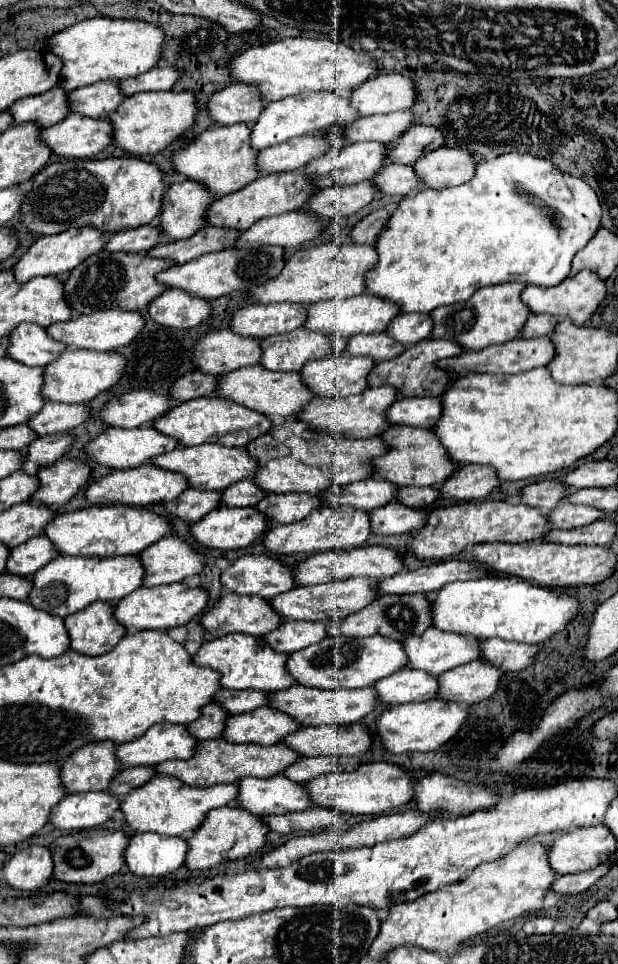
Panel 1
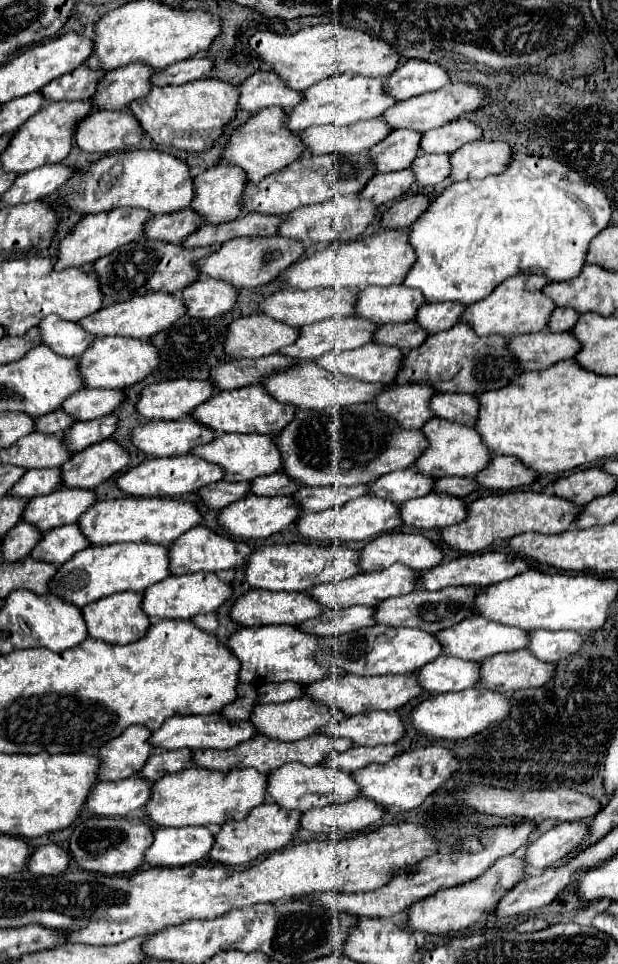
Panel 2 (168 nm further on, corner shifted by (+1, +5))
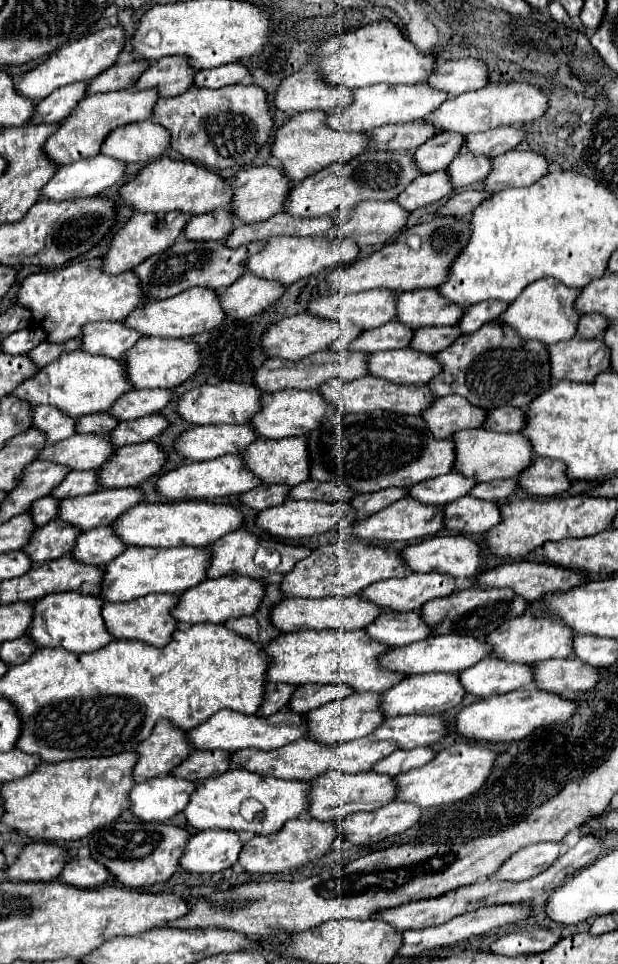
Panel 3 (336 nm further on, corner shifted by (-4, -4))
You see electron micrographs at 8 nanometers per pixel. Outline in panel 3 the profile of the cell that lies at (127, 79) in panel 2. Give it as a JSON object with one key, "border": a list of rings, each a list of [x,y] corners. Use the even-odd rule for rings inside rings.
{"border":[[[162,57],[162,61],[156,61],[148,71],[142,73],[134,87],[156,87],[160,97],[170,97],[186,93],[194,85],[194,75],[196,69],[186,57]]]}

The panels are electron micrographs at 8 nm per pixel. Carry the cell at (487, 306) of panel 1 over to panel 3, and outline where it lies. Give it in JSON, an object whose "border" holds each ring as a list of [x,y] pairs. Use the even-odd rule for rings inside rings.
{"border":[[[546,277],[546,279],[538,279],[534,283],[530,283],[520,297],[502,313],[502,321],[506,325],[510,325],[512,329],[516,329],[522,337],[526,339],[538,339],[546,345],[558,343],[558,341],[566,341],[572,339],[576,335],[576,327],[580,321],[580,313],[576,311],[574,303],[578,299],[578,289],[574,295],[572,287],[566,287],[562,281]]]}

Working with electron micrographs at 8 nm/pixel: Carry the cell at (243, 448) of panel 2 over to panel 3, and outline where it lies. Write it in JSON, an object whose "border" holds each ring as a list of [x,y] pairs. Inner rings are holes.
{"border":[[[258,439],[242,457],[252,473],[256,473],[264,483],[286,483],[298,485],[310,479],[310,457],[308,439]]]}

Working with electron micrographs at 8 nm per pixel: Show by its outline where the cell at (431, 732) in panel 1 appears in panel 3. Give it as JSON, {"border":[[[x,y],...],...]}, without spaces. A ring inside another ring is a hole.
{"border":[[[538,687],[516,689],[516,691],[510,691],[504,695],[480,699],[480,701],[464,707],[456,715],[454,731],[468,741],[484,741],[484,743],[520,741],[540,727],[568,723],[572,719],[572,715],[576,713],[576,709],[578,709],[578,703],[574,699],[542,691]]]}

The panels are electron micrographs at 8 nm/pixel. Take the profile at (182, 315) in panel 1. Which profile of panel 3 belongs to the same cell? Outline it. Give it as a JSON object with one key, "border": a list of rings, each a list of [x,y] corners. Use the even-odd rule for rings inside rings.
{"border":[[[246,273],[224,293],[220,293],[220,301],[230,319],[246,319],[268,309],[284,293],[286,293],[284,283]]]}

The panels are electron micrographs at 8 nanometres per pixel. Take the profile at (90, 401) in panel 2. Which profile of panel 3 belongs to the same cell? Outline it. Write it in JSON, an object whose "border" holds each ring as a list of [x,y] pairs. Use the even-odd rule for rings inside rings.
{"border":[[[136,389],[122,395],[110,409],[122,421],[146,417],[162,411],[172,401],[172,389]]]}

